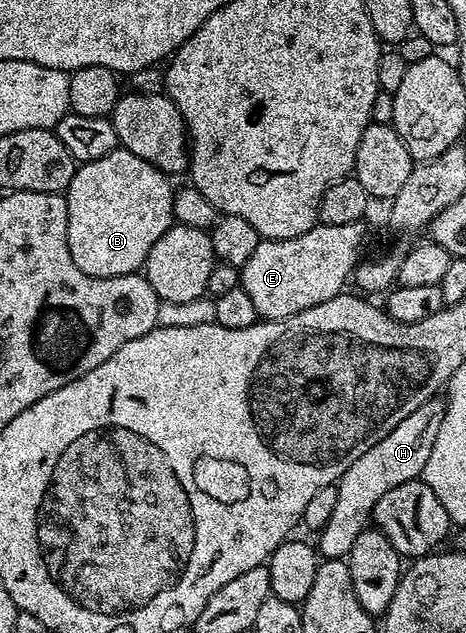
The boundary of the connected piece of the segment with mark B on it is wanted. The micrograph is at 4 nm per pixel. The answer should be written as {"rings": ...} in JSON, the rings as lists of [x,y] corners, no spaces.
{"rings":[[[123,149],[106,153],[106,157],[98,157],[98,161],[79,164],[66,192],[68,244],[74,265],[78,265],[78,269],[90,277],[103,279],[137,274],[143,268],[150,249],[154,249],[154,241],[158,241],[158,237],[162,237],[162,233],[174,225],[172,183],[173,180],[163,171]]]}

